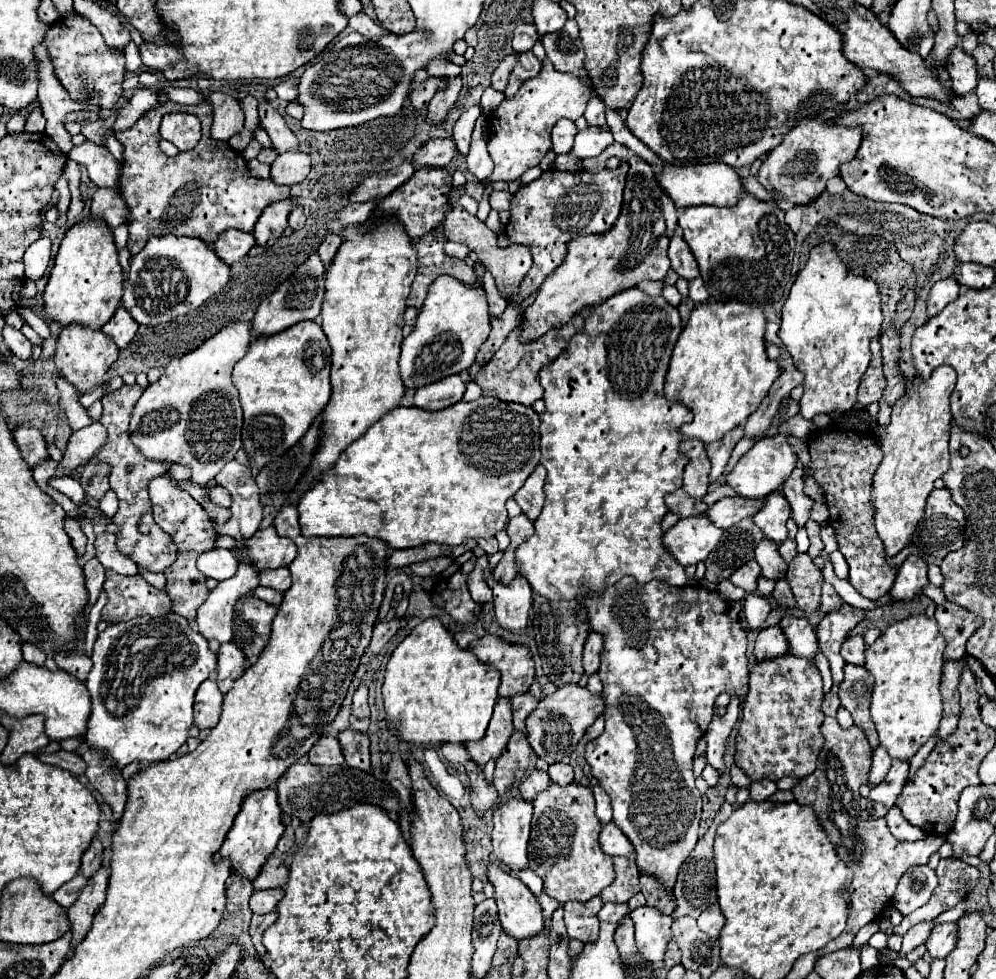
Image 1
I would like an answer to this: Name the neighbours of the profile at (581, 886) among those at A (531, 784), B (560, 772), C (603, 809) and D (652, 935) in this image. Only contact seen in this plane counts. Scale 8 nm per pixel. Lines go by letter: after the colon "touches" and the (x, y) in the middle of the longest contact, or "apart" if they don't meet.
A: touches (541, 791)
B: touches (560, 784)
C: touches (595, 806)
D: apart

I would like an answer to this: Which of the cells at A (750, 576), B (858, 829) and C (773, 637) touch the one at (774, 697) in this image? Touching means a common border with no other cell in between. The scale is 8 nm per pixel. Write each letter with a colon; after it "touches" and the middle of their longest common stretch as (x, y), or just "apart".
A: apart
B: touches (819, 751)
C: touches (773, 657)

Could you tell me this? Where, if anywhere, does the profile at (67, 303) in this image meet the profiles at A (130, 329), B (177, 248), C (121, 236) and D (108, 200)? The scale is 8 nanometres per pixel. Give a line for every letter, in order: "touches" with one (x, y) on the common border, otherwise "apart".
A: touches (112, 316)
B: touches (122, 290)
C: touches (114, 241)
D: touches (103, 220)

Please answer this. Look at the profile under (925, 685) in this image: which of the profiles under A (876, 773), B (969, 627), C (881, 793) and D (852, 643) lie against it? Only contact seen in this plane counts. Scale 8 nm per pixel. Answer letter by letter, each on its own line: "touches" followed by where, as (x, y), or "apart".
A: touches (887, 750)
B: touches (942, 635)
C: touches (901, 758)
D: touches (864, 655)

